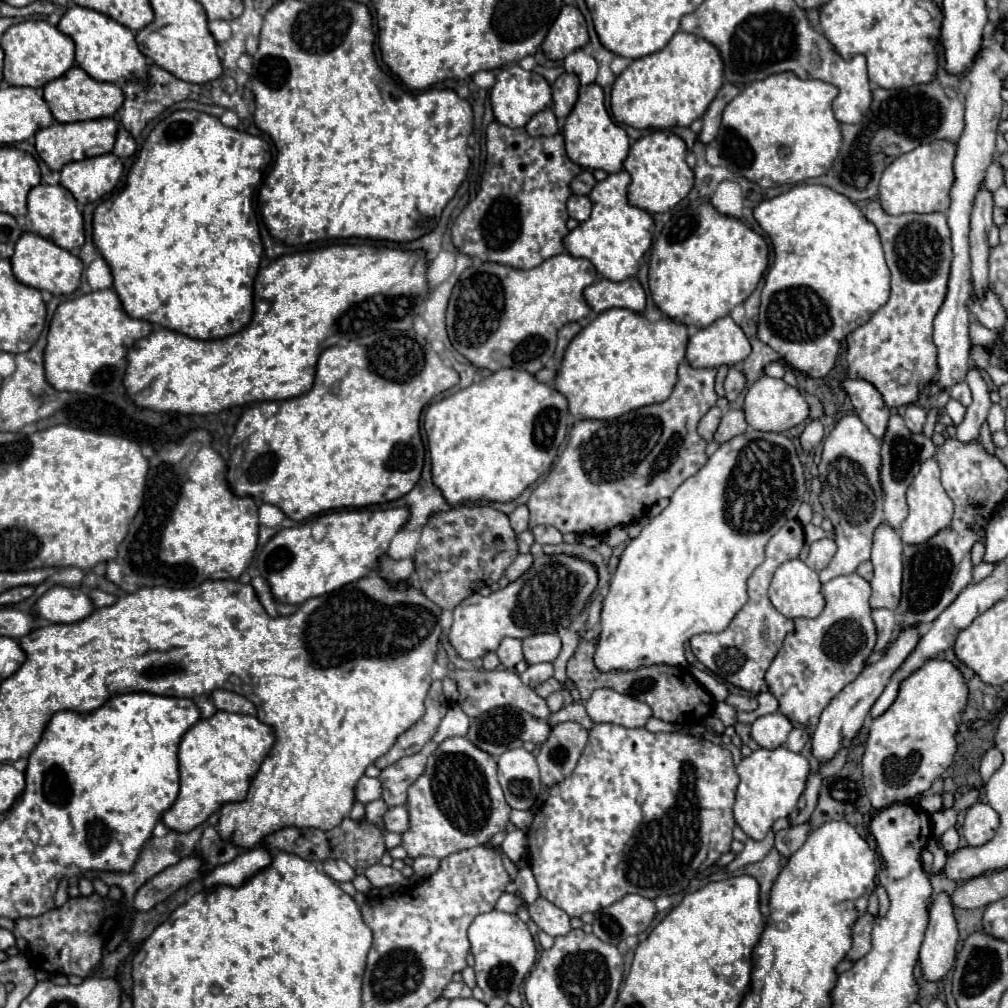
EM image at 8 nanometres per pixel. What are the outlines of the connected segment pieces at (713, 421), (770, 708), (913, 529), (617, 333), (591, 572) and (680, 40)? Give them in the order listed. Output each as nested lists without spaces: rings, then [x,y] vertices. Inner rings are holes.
[[[713,406],[713,408],[701,418],[701,422],[699,422],[699,426],[697,426],[697,432],[699,432],[707,442],[713,440],[715,432],[717,432],[717,428],[719,428],[721,416],[723,416],[723,412],[721,412],[717,406]]]
[[[771,692],[759,694],[757,700],[759,700],[759,708],[755,712],[751,712],[751,714],[755,714],[755,718],[765,716],[765,714],[773,714],[773,712],[779,710],[779,702],[777,702],[777,698]]]
[[[933,458],[925,460],[921,464],[917,476],[913,478],[913,482],[907,490],[907,504],[909,504],[909,516],[905,518],[905,522],[901,524],[901,530],[899,530],[903,544],[921,544],[923,540],[929,540],[931,536],[935,536],[935,532],[939,532],[951,524],[953,502],[939,482],[939,466]]]
[[[627,308],[599,312],[567,346],[555,388],[567,396],[569,412],[581,420],[611,420],[629,410],[663,402],[677,384],[677,368],[685,360],[687,342],[683,322],[671,318],[649,322]]]
[[[541,554],[533,560],[531,568],[507,584],[505,588],[491,592],[487,598],[473,594],[453,610],[453,626],[449,630],[449,642],[457,654],[465,660],[483,658],[485,652],[495,652],[503,638],[527,638],[533,634],[557,632],[559,624],[569,628],[589,604],[595,592],[599,574],[593,562],[571,554]],[[535,606],[535,626],[533,626]]]
[[[679,30],[671,42],[649,56],[633,60],[625,72],[621,72],[613,84],[611,92],[611,112],[613,116],[633,128],[673,128],[689,126],[693,120],[701,118],[723,84],[723,60],[719,50],[701,36]]]

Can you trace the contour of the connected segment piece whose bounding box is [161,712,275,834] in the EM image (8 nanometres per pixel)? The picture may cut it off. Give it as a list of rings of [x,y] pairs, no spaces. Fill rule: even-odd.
[[[217,712],[211,718],[201,718],[195,726],[191,726],[181,744],[179,744],[179,774],[181,774],[181,790],[175,804],[161,814],[161,822],[173,832],[191,832],[195,826],[203,824],[215,810],[219,810],[227,802],[239,802],[247,796],[249,784],[255,778],[263,758],[271,750],[275,742],[271,726],[259,722],[255,716],[245,714],[229,714]]]

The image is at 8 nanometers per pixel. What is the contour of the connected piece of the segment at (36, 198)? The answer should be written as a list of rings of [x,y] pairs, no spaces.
[[[39,184],[35,186],[29,196],[27,196],[27,232],[39,234],[43,238],[53,240],[55,244],[59,244],[61,248],[67,250],[75,250],[81,248],[85,242],[85,230],[83,230],[83,214],[77,208],[75,198],[71,196],[71,192],[67,192],[67,188],[63,188],[61,184],[57,186],[49,186],[49,184]]]

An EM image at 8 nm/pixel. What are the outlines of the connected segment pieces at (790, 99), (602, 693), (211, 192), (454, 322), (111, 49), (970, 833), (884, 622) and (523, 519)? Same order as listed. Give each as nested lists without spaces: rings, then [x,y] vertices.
[[[795,72],[771,74],[765,80],[747,84],[723,110],[723,122],[717,134],[719,152],[725,158],[729,170],[761,188],[773,188],[781,184],[799,184],[807,178],[825,174],[841,148],[841,124],[835,120],[831,104],[839,90],[833,84],[821,80],[801,80]]]
[[[599,688],[585,702],[585,710],[595,724],[619,724],[625,728],[643,728],[651,718],[651,708],[627,694]]]
[[[177,110],[177,112],[169,114],[165,120],[161,120],[151,130],[151,134],[147,136],[147,140],[141,148],[139,162],[127,174],[127,182],[125,182],[123,190],[105,198],[95,208],[95,214],[93,214],[93,242],[95,242],[97,250],[101,252],[101,256],[105,258],[105,262],[109,264],[111,274],[113,274],[113,288],[119,294],[121,304],[131,318],[147,320],[151,324],[163,324],[169,330],[175,330],[175,332],[181,332],[185,336],[199,338],[199,340],[231,336],[251,322],[253,284],[255,284],[255,276],[259,272],[259,264],[263,258],[263,242],[261,242],[261,234],[259,234],[257,214],[253,210],[253,194],[259,188],[259,184],[271,164],[271,158],[273,158],[271,146],[261,136],[251,136],[247,132],[227,128],[219,118],[205,114],[205,112],[197,112],[197,110]]]
[[[567,252],[547,258],[543,264],[531,270],[517,270],[511,266],[483,262],[473,258],[473,264],[459,276],[453,288],[449,308],[447,308],[447,332],[449,340],[457,352],[469,358],[477,368],[489,368],[491,372],[511,366],[523,368],[527,372],[539,372],[553,356],[557,344],[557,332],[569,324],[579,322],[589,316],[591,308],[583,298],[583,290],[597,280],[597,270],[589,260],[575,258]]]
[[[73,6],[61,18],[57,28],[63,34],[71,36],[71,40],[75,42],[75,62],[91,78],[95,78],[99,82],[111,82],[111,84],[145,82],[147,80],[147,76],[149,76],[147,74],[147,70],[149,70],[147,58],[141,54],[141,50],[135,42],[135,34],[127,26],[111,20],[109,16],[105,16],[101,12]]]
[[[977,802],[967,810],[965,824],[963,824],[963,836],[969,846],[987,844],[995,836],[997,828],[999,828],[999,816],[989,804]]]
[[[879,608],[873,610],[873,622],[877,626],[877,644],[875,644],[875,652],[881,652],[889,646],[893,632],[895,632],[895,618],[893,612],[887,608]]]
[[[525,504],[517,506],[517,508],[509,514],[509,520],[511,520],[511,526],[513,526],[513,530],[515,530],[517,534],[525,532],[525,530],[529,528],[529,526],[527,526],[527,522],[529,522],[529,508],[527,508]]]

